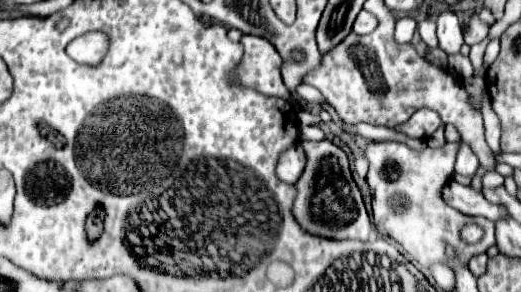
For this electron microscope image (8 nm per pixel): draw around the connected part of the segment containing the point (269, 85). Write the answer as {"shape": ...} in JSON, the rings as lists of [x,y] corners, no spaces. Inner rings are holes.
{"shape":[[[241,35],[243,57],[233,71],[233,85],[241,85],[247,89],[255,89],[263,95],[275,95],[281,99],[289,99],[289,91],[281,79],[283,59],[277,49],[263,37]]]}

